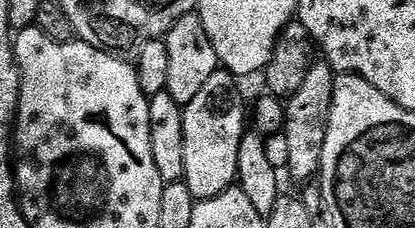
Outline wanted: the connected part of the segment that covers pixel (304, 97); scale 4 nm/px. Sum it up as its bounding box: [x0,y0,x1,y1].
[286,61,336,179]

